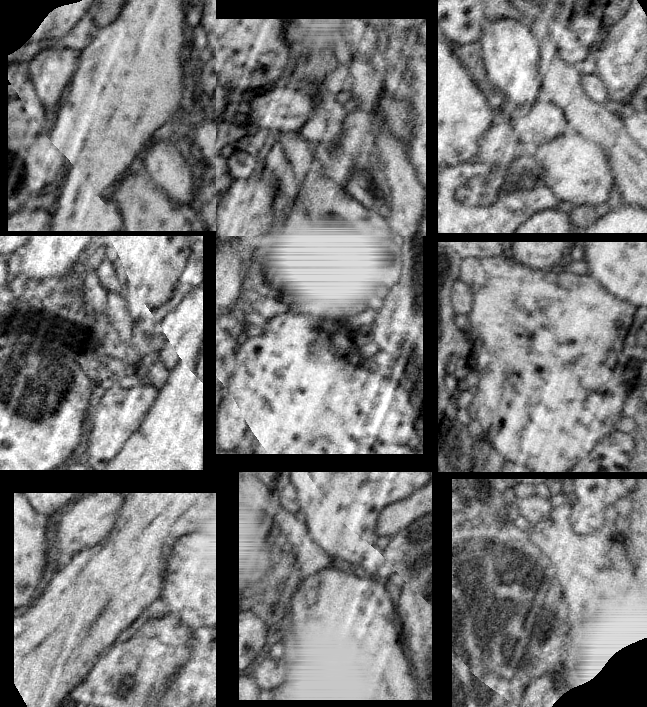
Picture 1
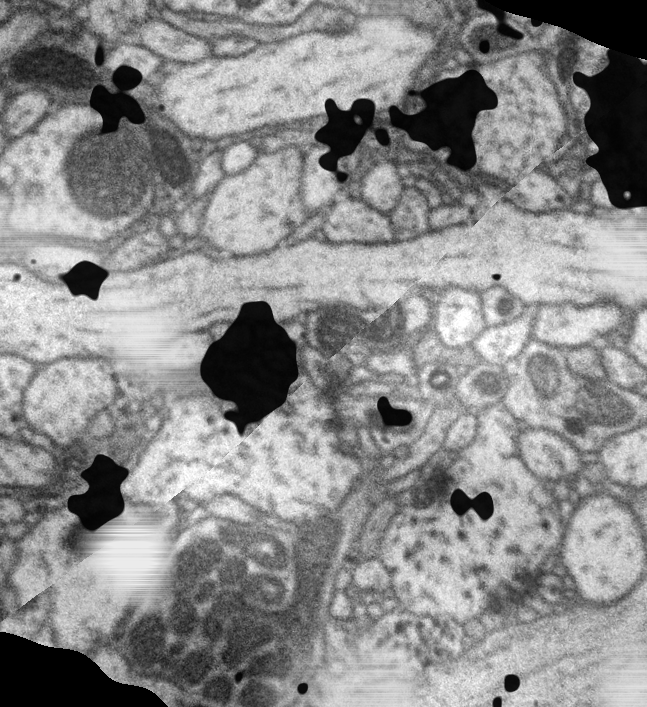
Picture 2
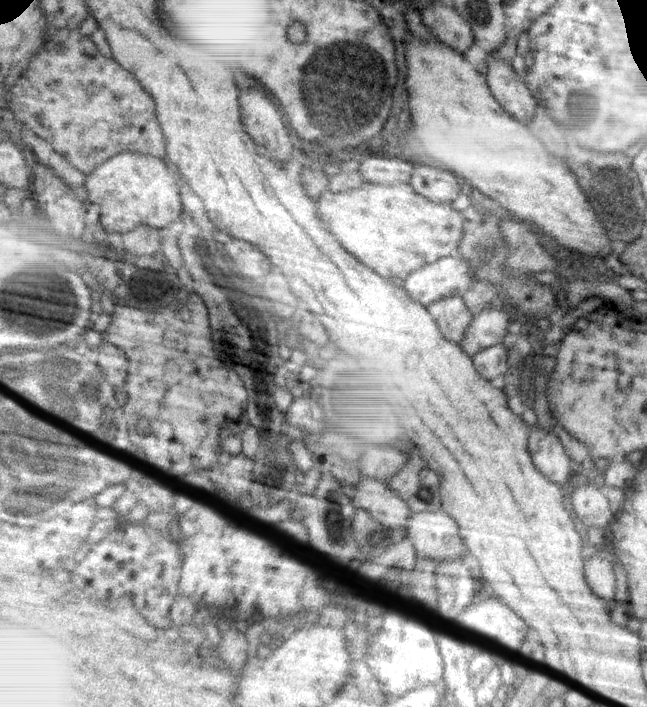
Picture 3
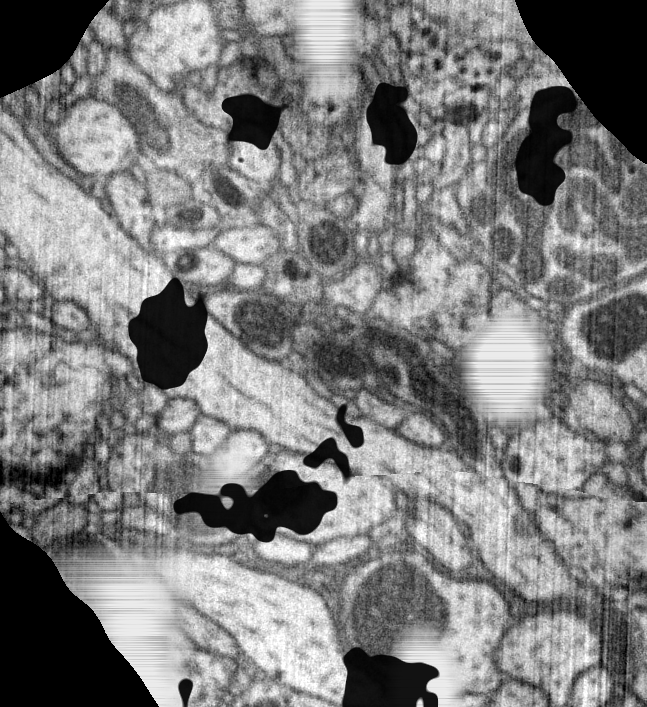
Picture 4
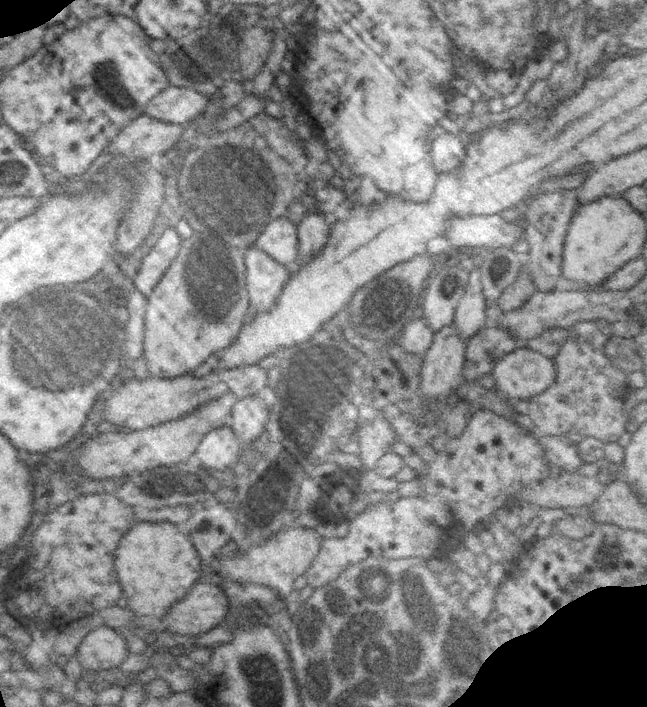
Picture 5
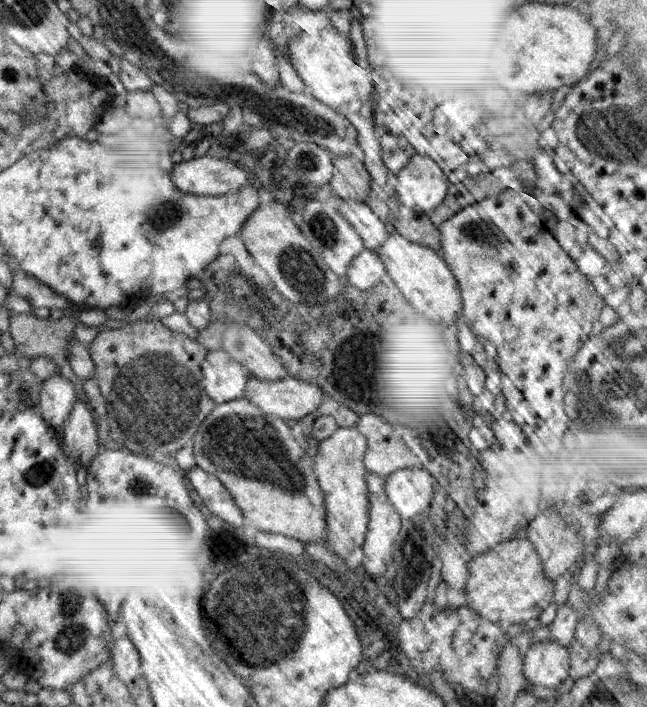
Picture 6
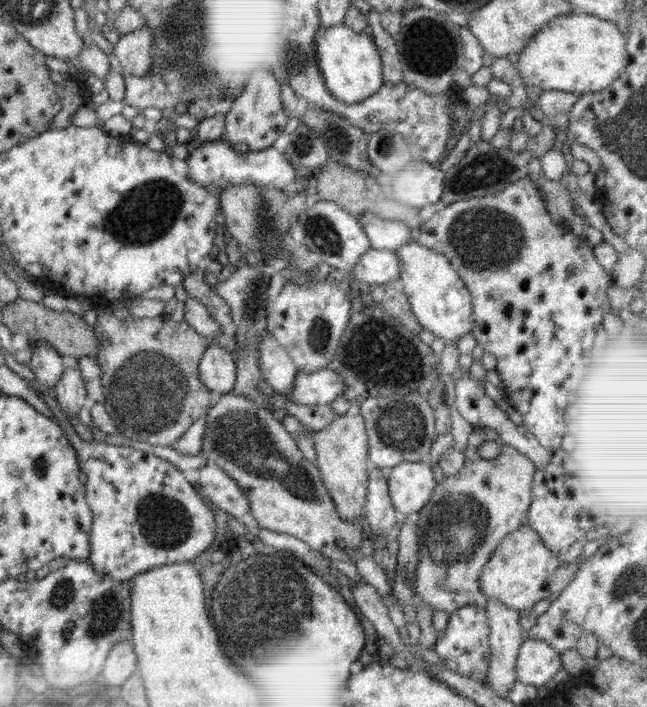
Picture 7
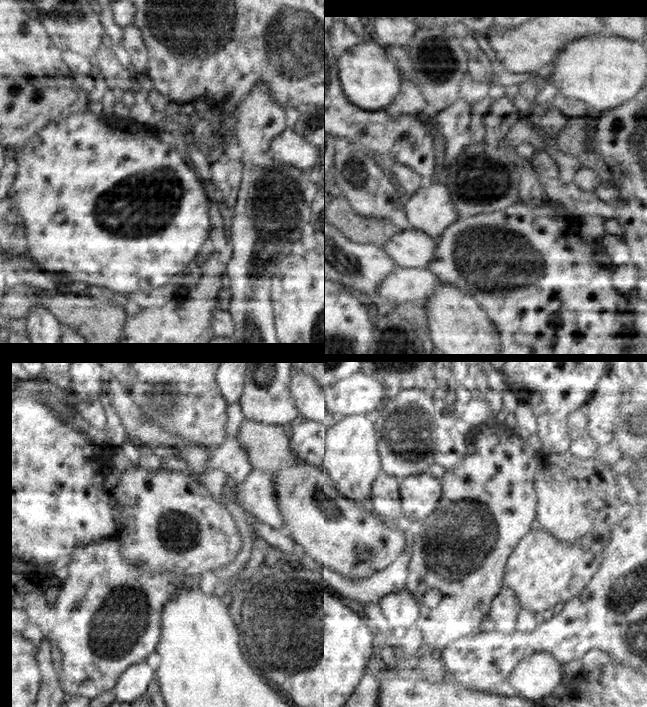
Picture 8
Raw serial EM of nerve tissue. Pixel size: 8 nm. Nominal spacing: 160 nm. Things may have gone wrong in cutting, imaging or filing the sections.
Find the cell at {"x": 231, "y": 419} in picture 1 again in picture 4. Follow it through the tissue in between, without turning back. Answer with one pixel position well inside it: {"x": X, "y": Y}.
{"x": 420, "y": 429}

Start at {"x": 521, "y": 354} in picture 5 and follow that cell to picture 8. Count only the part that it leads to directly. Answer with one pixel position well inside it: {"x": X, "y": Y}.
{"x": 430, "y": 210}

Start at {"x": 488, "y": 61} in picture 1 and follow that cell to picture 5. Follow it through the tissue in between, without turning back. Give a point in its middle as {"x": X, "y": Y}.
{"x": 606, "y": 234}

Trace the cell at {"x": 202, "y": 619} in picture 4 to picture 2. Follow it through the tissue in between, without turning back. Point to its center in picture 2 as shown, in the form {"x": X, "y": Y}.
{"x": 172, "y": 45}

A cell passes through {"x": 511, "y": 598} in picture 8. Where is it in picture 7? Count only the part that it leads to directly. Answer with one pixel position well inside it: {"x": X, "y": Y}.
{"x": 506, "y": 635}

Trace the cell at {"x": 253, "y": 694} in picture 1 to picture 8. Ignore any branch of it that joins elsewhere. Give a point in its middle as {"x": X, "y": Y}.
{"x": 534, "y": 677}

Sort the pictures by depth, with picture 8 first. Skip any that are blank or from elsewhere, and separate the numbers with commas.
8, 7, 6, 5, 4, 3, 2, 1

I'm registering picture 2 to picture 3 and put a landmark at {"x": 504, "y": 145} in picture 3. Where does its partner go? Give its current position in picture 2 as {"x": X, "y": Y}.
{"x": 242, "y": 90}

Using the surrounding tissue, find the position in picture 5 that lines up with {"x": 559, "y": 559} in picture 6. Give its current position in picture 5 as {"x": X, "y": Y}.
{"x": 202, "y": 628}

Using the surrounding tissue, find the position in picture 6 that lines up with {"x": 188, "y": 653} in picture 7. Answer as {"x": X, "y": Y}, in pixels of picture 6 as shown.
{"x": 198, "y": 660}

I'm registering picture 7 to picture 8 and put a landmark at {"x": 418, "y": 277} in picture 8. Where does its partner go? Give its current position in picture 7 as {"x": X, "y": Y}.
{"x": 417, "y": 261}

